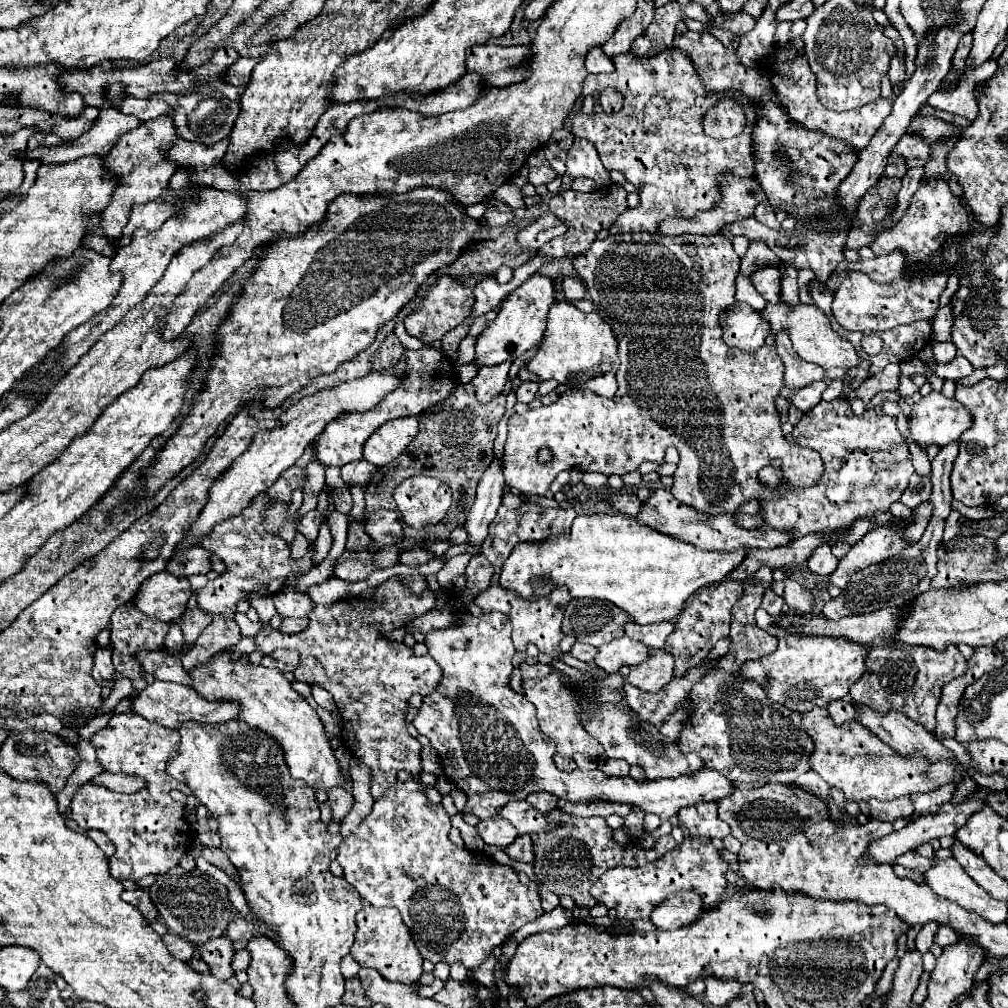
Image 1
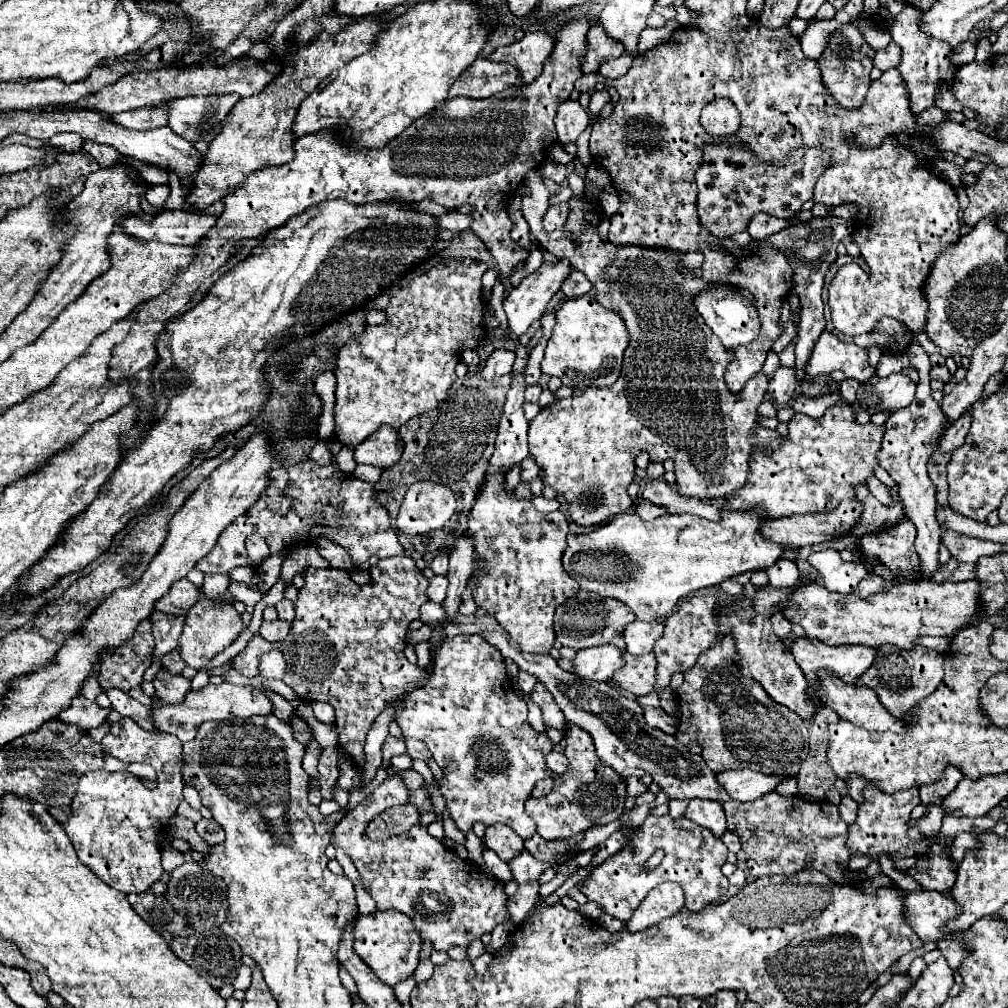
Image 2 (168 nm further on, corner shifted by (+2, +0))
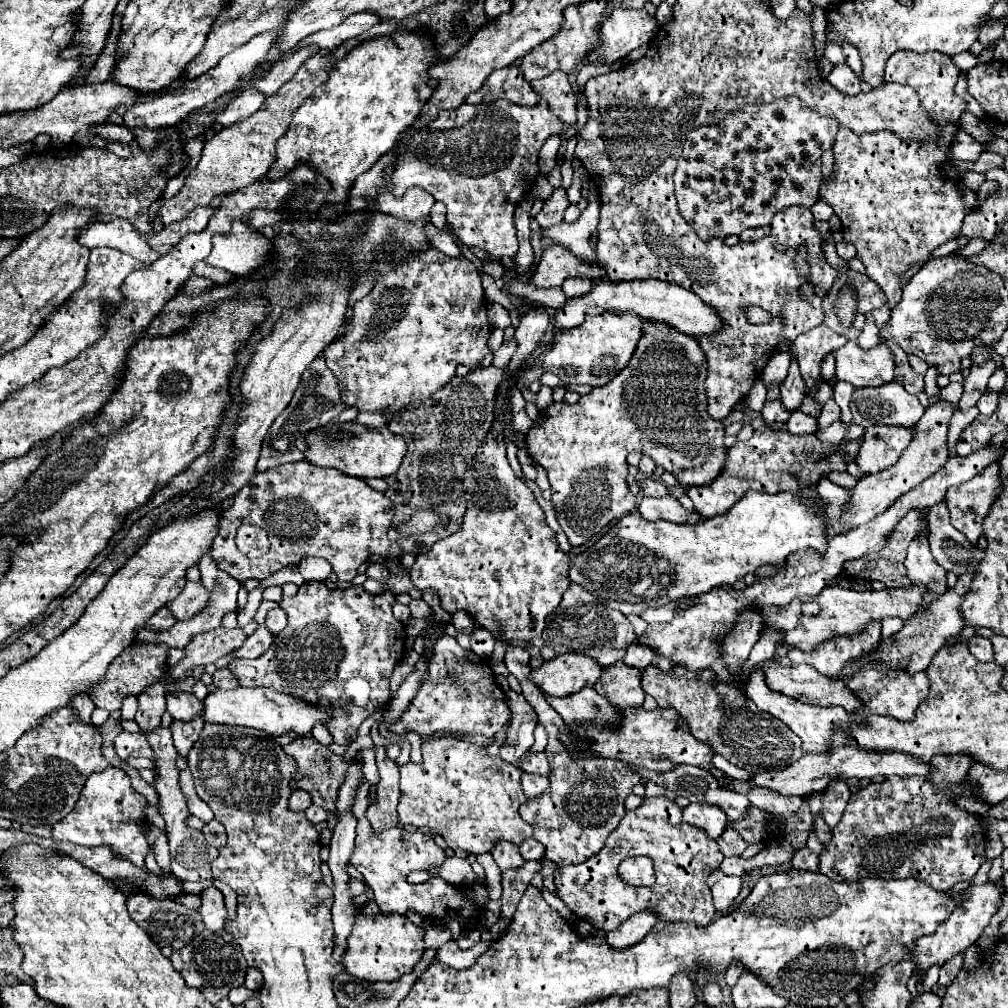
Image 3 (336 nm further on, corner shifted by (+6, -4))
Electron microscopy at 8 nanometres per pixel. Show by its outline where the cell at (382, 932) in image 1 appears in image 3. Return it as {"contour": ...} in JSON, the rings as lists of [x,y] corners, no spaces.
{"contour":[[[358,915],[352,933],[346,939],[346,953],[342,965],[348,975],[354,975],[364,981],[392,981],[400,979],[400,975],[410,973],[420,961],[424,949],[424,927],[414,925],[404,915]]]}

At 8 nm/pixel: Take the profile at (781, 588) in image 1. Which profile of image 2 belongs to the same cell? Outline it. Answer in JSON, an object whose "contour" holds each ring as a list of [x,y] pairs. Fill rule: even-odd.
{"contour":[[[928,579],[920,583],[902,583],[900,587],[892,587],[880,595],[870,595],[868,599],[830,593],[826,587],[812,583],[796,587],[782,607],[784,617],[800,623],[812,639],[820,639],[828,645],[858,643],[874,649],[886,643],[912,649],[916,647],[918,637],[954,635],[980,611],[980,581],[976,579],[962,583],[934,583]],[[840,599],[846,601],[844,607],[838,607]]]}

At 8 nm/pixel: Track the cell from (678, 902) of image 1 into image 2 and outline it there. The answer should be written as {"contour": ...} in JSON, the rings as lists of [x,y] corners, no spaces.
{"contour":[[[660,883],[654,887],[638,911],[628,921],[628,931],[646,931],[652,925],[658,925],[666,917],[674,917],[684,909],[684,891],[678,883]]]}

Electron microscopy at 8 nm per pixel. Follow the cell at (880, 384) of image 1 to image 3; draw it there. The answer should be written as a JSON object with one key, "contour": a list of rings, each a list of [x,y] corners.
{"contour":[[[896,381],[884,383],[880,387],[856,389],[850,399],[850,409],[854,423],[862,427],[870,425],[900,425],[914,427],[924,415],[916,395],[910,395]]]}

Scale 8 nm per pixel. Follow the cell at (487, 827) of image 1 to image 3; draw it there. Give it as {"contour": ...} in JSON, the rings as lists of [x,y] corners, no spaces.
{"contour":[[[498,843],[492,851],[492,857],[502,871],[504,869],[520,869],[524,865],[518,845],[514,845],[514,843]]]}

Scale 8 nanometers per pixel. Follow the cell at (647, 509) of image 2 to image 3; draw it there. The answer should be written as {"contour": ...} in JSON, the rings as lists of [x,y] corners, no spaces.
{"contour":[[[664,495],[664,497],[644,497],[640,501],[640,515],[648,521],[672,521],[672,523],[682,523],[682,525],[696,525],[702,523],[704,519],[696,517],[694,511],[688,511],[680,505],[678,499],[674,499],[672,495]]]}

